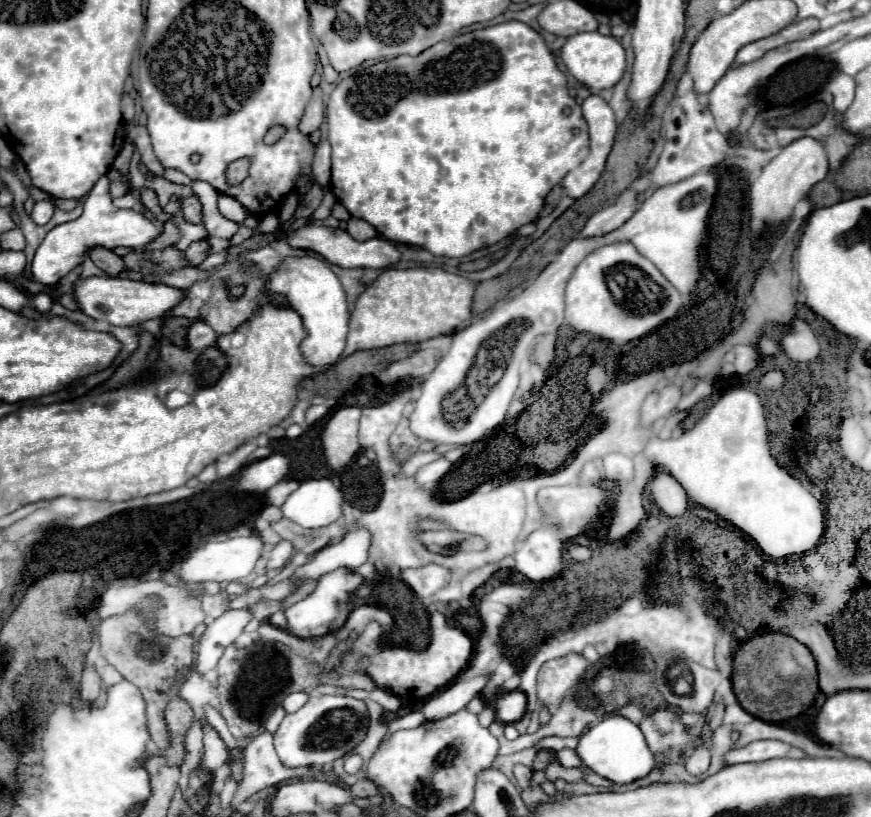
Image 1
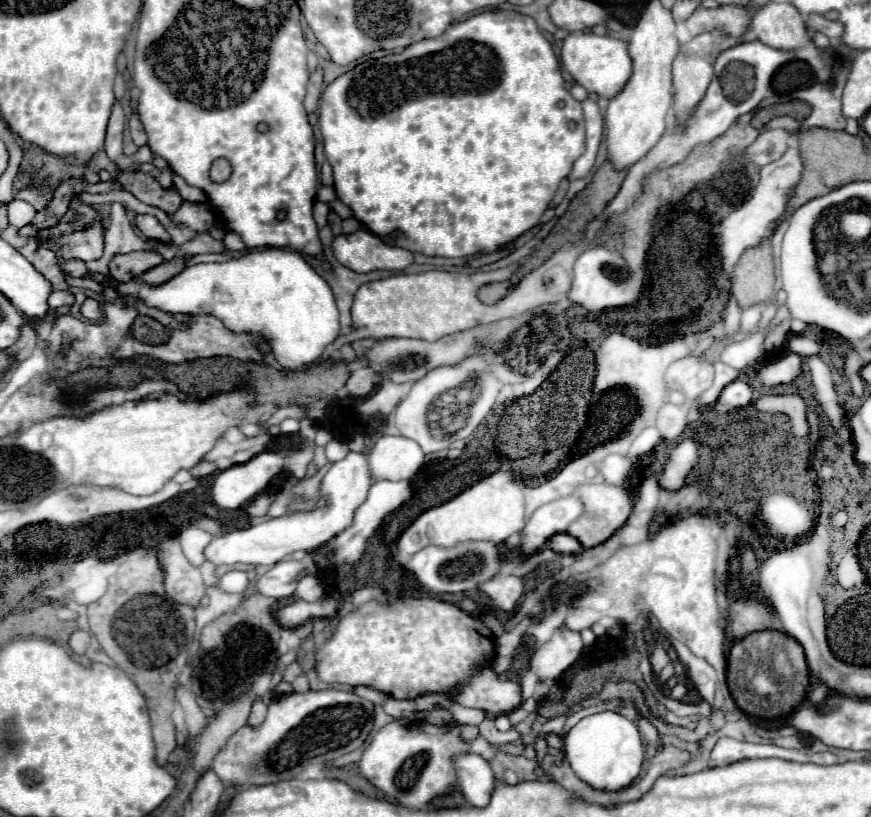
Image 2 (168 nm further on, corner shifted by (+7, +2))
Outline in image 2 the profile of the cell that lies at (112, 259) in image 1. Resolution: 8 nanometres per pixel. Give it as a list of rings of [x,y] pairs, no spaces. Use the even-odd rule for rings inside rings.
[[[137,251],[137,253],[129,253],[129,255],[115,255],[109,261],[109,277],[113,281],[131,281],[159,263],[163,263],[163,259],[155,251]]]

